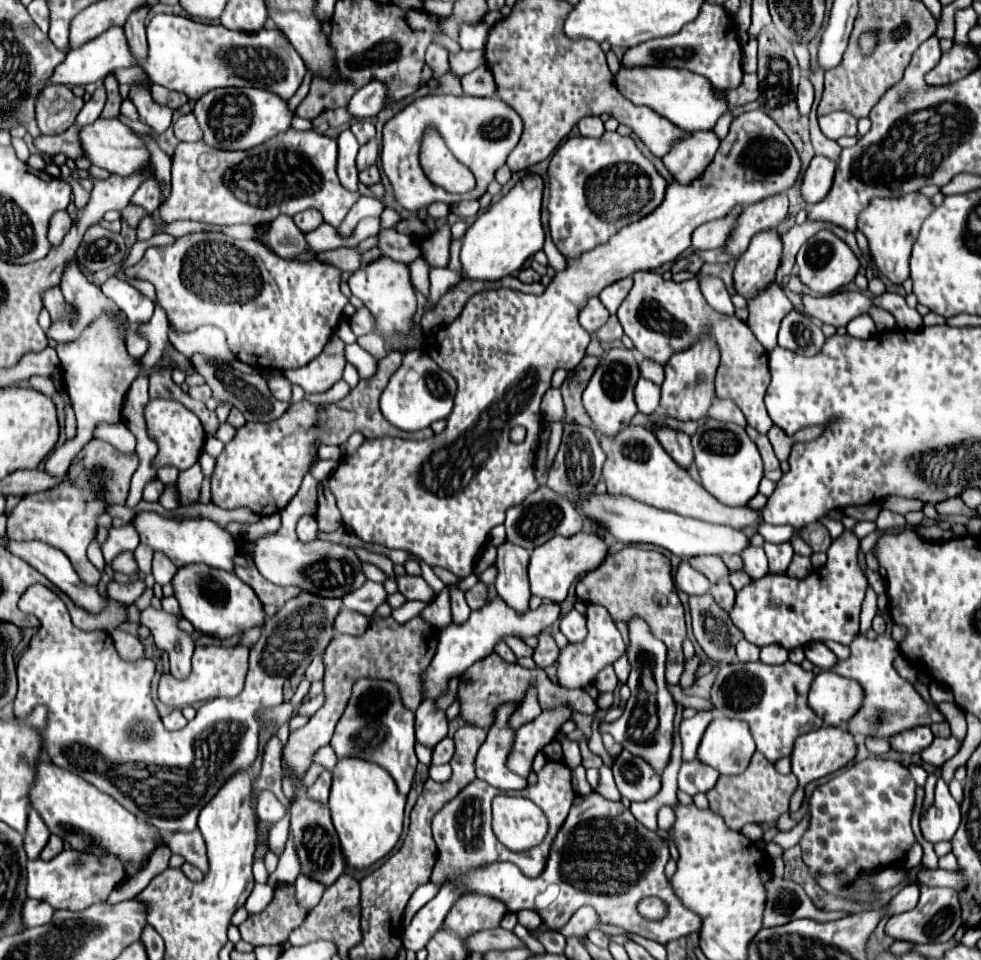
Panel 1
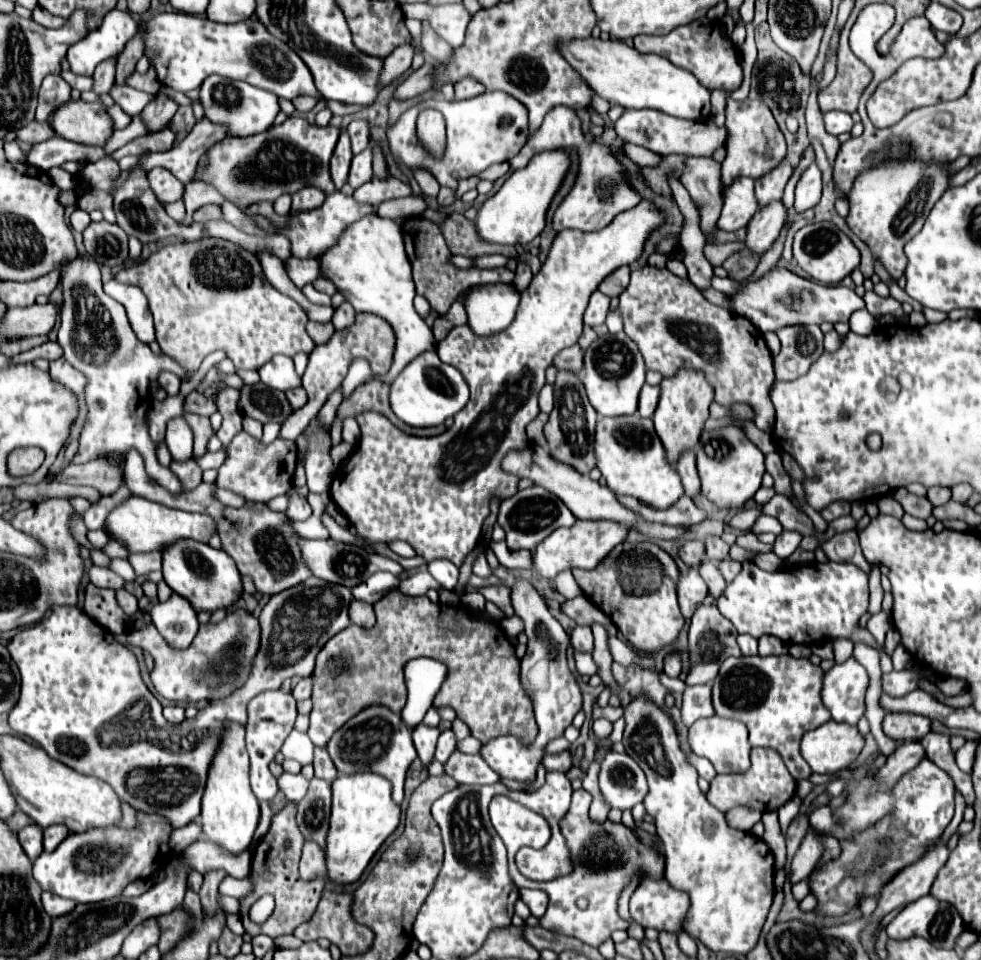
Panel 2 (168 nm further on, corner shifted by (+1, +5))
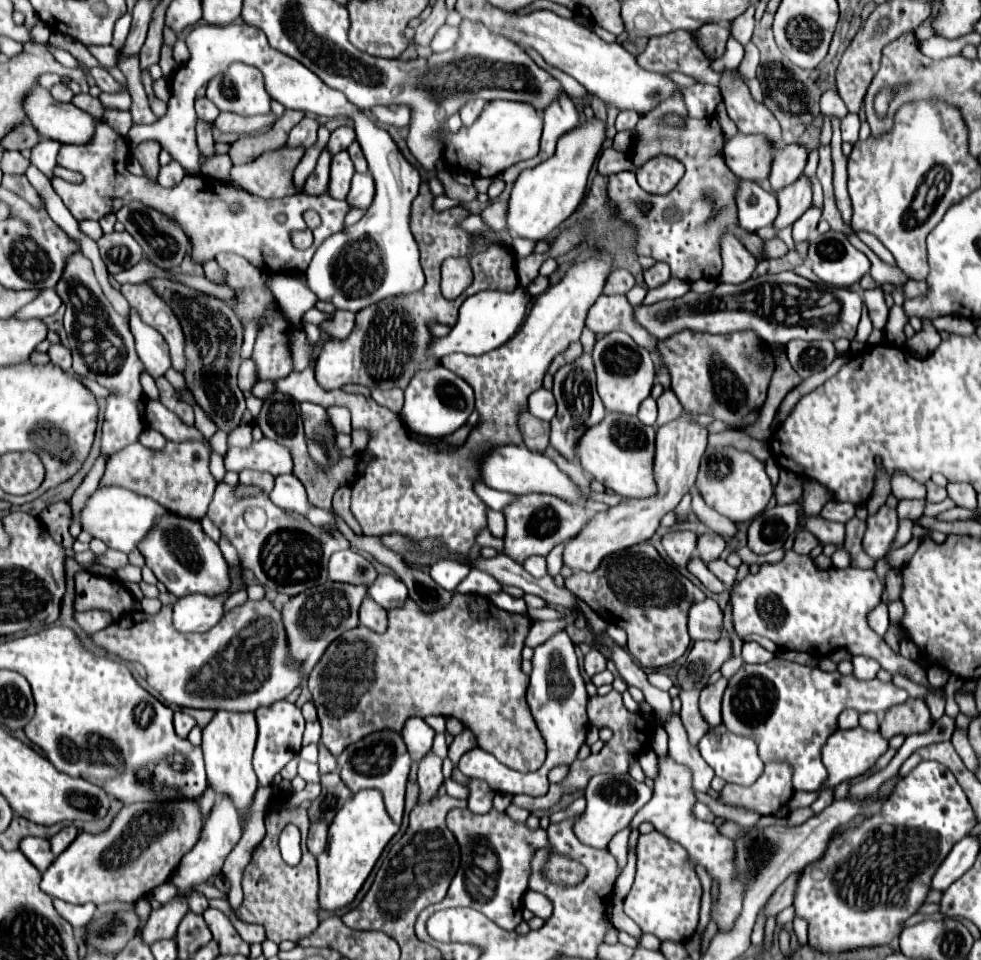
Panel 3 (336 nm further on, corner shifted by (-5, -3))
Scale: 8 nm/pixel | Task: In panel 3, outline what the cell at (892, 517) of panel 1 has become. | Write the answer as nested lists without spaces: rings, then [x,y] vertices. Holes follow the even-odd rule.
[[[900,500],[898,502],[898,518],[910,518],[910,520],[918,520],[924,514],[924,506],[926,500]]]

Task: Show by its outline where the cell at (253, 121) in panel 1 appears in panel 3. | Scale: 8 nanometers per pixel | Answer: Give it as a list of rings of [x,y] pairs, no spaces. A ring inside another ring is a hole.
[[[234,62],[226,72],[208,82],[206,96],[220,108],[242,116],[268,114],[270,96],[264,88],[262,72],[254,66]]]

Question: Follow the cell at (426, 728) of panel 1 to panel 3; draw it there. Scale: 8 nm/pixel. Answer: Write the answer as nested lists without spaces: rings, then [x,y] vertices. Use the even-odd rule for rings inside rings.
[[[430,752],[420,762],[420,768],[418,768],[418,786],[420,786],[418,804],[430,802],[438,794],[442,782],[444,782],[444,776],[442,776],[442,760],[434,752]]]

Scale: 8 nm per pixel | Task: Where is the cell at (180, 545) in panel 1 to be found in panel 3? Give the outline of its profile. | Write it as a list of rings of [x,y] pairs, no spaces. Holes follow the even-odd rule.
[[[102,486],[86,500],[78,518],[80,518],[80,526],[84,532],[92,534],[94,538],[100,538],[108,548],[128,554],[136,548],[142,536],[148,534],[152,520],[164,512],[166,508],[158,506],[158,502],[154,502],[152,498],[136,496],[134,492],[126,488],[118,488],[118,486]]]

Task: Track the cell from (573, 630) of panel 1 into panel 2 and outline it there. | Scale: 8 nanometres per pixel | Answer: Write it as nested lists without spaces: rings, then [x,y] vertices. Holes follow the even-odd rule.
[[[576,626],[570,634],[570,640],[572,640],[572,646],[580,652],[592,652],[592,630],[590,626]]]

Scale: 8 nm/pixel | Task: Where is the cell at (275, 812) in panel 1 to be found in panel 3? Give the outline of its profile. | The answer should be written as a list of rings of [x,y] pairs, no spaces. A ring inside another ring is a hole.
[[[278,700],[270,706],[258,708],[256,720],[258,720],[258,742],[256,742],[252,764],[258,776],[258,782],[262,786],[270,786],[274,776],[294,758],[294,752],[290,748],[300,748],[302,732],[304,732],[304,718],[296,704],[290,704],[288,700]]]

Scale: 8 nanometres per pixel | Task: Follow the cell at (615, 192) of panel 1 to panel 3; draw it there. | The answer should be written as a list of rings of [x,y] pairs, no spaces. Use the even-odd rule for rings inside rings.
[[[560,94],[550,106],[544,108],[542,120],[544,120],[544,132],[542,132],[542,140],[540,140],[540,152],[530,160],[524,160],[524,162],[518,162],[518,164],[510,166],[500,176],[506,184],[512,184],[522,170],[538,166],[540,162],[544,162],[546,158],[550,158],[554,154],[556,140],[562,134],[566,134],[568,130],[572,130],[574,126],[578,126],[578,110],[572,104],[572,100],[568,98],[568,94]]]

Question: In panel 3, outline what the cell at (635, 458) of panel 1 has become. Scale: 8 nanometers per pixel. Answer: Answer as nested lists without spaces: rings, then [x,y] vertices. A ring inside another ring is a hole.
[[[606,412],[606,416],[596,424],[590,426],[576,444],[576,456],[586,472],[594,476],[600,484],[610,488],[612,492],[626,496],[626,498],[646,498],[654,494],[654,476],[652,476],[652,456],[654,456],[654,436],[656,428],[642,424],[636,416],[620,414],[620,412]]]

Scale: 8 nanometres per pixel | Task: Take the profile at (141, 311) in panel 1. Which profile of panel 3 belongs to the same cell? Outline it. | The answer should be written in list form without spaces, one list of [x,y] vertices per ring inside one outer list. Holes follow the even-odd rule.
[[[132,310],[132,316],[130,316],[130,330],[132,330],[134,340],[136,340],[138,358],[142,360],[146,372],[152,378],[164,376],[166,370],[172,366],[164,338],[154,328],[146,326],[134,310]]]

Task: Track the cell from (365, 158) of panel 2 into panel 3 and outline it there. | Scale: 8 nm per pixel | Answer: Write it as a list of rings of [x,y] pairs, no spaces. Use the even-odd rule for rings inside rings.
[[[354,174],[352,188],[346,196],[346,202],[350,208],[362,208],[366,210],[374,198],[374,180],[370,174]]]

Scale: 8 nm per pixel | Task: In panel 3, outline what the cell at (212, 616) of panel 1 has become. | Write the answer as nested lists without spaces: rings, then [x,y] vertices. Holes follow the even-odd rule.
[[[166,512],[154,520],[152,530],[138,542],[138,550],[154,576],[178,598],[196,592],[212,596],[228,588],[228,562],[218,544],[204,534],[200,520]]]

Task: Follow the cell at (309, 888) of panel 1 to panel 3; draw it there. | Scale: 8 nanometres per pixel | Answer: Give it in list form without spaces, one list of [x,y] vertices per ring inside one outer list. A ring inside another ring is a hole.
[[[318,820],[310,826],[310,834],[308,834],[308,850],[318,856],[320,852],[324,852],[326,848],[326,838],[328,838],[328,824]]]

